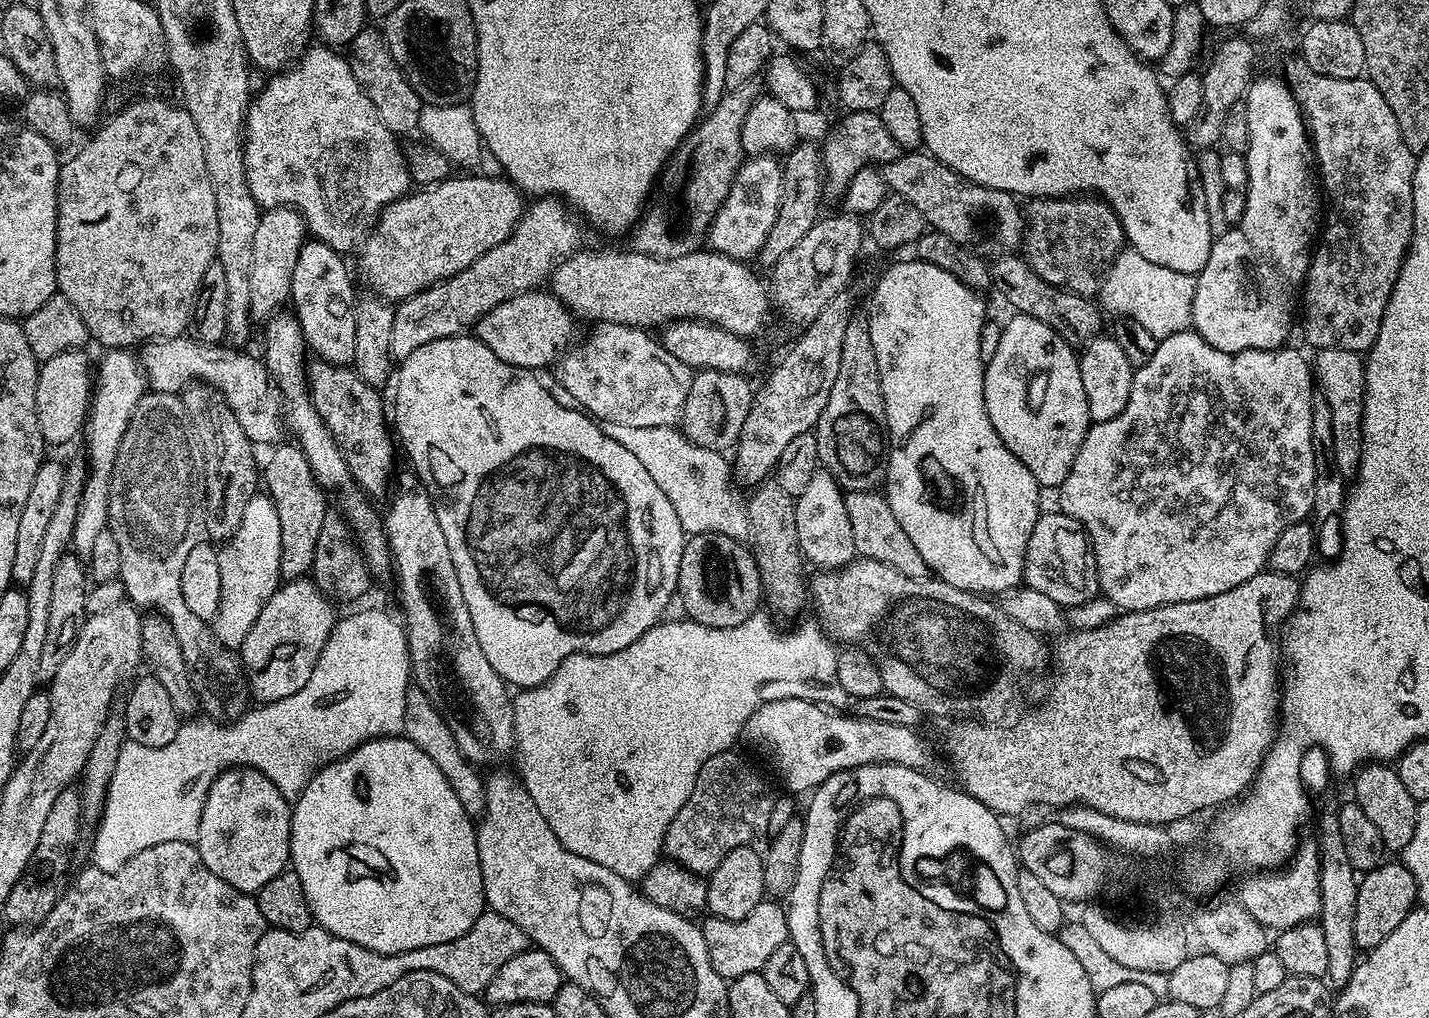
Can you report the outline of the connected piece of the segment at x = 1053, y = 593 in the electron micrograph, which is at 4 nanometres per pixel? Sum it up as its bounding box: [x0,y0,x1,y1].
[1023,510,1101,610]

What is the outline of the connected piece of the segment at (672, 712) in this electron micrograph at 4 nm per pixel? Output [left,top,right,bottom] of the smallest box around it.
[512,622,732,882]

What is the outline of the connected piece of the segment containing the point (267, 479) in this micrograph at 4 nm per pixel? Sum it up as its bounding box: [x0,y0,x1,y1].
[262,442,326,581]

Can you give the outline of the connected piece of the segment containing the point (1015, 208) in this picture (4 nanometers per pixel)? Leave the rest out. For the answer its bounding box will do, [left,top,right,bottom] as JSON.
[882,150,1024,249]

